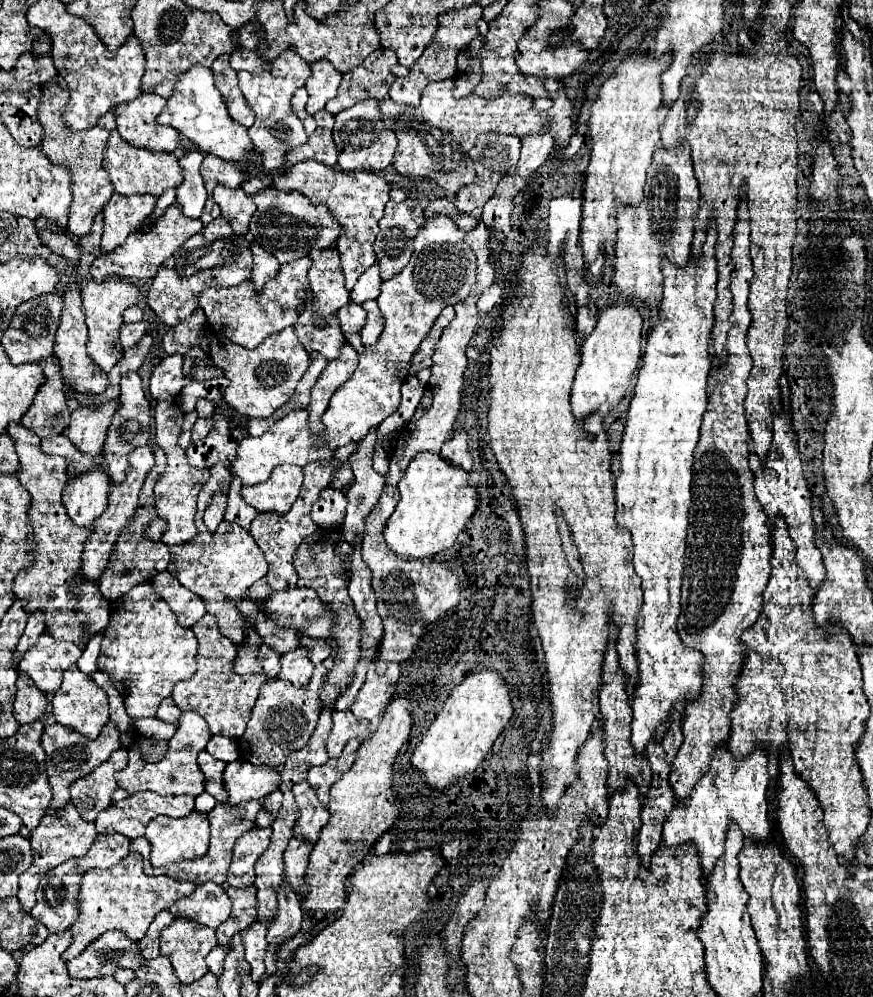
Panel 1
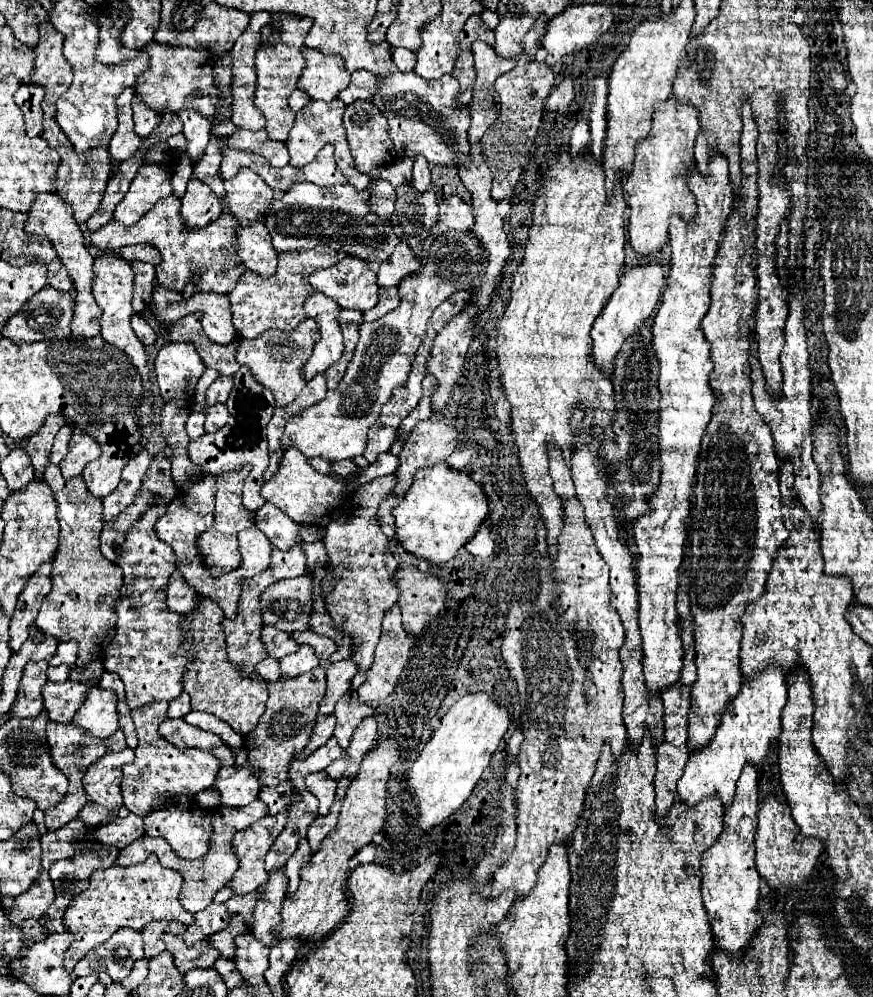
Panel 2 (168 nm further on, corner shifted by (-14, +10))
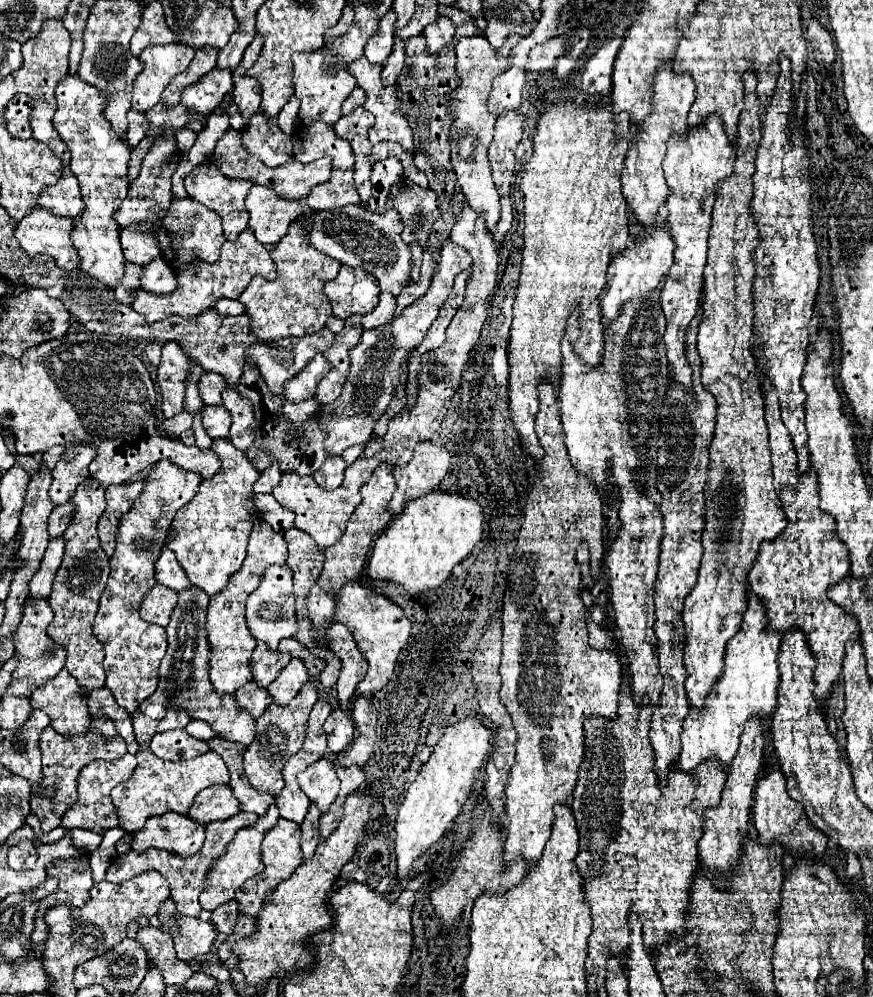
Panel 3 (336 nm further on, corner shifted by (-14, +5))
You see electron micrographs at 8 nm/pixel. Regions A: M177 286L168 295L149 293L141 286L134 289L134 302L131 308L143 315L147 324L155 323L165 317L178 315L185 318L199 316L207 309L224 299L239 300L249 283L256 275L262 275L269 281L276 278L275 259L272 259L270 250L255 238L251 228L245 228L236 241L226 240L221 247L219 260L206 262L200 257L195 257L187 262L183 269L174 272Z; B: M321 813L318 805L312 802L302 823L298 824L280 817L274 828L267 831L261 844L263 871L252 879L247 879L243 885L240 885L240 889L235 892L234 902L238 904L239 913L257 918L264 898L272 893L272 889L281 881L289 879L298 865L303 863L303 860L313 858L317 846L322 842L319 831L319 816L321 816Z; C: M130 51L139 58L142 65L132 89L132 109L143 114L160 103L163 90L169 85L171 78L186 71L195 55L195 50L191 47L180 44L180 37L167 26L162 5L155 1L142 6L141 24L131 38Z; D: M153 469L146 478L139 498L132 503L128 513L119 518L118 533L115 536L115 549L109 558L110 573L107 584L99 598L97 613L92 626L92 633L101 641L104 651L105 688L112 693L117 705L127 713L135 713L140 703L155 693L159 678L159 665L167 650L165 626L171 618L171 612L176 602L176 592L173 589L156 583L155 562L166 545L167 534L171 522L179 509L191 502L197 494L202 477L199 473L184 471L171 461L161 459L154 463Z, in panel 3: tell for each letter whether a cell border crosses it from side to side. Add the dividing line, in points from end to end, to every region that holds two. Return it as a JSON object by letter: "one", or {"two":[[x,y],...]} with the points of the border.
{"A":"one","B":{"two":[[300,824],[299,847],[304,859]]},"C":{"two":[[179,43],[173,42],[148,46],[138,57]]},"D":{"two":[[156,584],[146,592],[139,602],[138,613],[145,620],[159,624],[164,628]]}}

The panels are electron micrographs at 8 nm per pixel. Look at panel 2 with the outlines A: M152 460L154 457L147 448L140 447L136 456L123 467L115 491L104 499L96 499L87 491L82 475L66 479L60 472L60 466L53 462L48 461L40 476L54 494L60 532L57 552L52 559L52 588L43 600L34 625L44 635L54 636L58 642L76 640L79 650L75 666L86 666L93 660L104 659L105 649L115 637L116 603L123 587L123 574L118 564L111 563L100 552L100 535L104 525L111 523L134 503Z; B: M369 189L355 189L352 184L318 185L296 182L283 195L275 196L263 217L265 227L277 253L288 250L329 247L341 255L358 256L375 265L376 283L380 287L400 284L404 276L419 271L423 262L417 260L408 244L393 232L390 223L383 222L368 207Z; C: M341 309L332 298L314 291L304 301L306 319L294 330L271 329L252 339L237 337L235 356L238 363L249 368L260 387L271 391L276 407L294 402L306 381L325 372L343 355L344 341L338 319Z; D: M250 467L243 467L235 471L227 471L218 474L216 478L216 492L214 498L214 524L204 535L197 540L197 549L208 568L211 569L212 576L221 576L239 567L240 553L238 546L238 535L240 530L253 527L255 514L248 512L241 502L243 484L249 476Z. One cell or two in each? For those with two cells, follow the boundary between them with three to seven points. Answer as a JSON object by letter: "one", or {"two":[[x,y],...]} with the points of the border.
{"A":{"two":[[102,499],[102,511],[99,519],[103,525]]},"B":{"two":[[400,239],[387,258],[375,266]]},"C":{"two":[[306,318],[308,317],[314,321],[318,327],[319,337],[304,363],[305,381]]},"D":"one"}

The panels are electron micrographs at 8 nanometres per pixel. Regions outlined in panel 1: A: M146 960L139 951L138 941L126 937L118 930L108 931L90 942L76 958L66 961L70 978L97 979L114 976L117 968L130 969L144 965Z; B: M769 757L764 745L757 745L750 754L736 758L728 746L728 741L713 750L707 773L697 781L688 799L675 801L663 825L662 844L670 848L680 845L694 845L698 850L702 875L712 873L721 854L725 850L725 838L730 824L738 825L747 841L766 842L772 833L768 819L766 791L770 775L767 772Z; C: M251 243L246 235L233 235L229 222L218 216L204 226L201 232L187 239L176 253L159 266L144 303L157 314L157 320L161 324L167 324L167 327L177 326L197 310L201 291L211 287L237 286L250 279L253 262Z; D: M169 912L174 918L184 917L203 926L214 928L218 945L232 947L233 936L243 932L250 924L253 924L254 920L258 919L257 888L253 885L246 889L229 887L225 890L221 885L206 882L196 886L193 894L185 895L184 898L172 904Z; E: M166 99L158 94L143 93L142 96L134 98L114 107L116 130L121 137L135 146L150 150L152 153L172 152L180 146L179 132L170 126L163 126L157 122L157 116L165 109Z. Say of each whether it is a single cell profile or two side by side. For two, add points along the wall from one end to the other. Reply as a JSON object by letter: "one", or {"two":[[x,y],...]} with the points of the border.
{"A":"one","B":"one","C":"one","D":{"two":[[226,890],[225,893],[230,900],[231,911],[226,920],[216,929]]},"E":"one"}

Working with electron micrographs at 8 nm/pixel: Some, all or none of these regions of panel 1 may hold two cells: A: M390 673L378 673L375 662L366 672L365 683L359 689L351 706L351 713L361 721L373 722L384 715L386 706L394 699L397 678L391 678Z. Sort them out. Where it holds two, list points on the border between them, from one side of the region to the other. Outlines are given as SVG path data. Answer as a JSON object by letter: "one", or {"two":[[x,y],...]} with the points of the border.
{"A":"one"}

